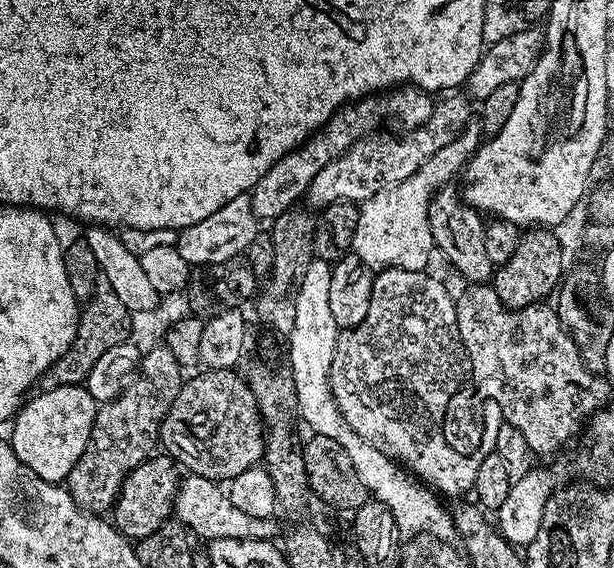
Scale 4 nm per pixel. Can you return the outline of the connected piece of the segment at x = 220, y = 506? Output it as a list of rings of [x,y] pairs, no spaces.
[[[187,474],[181,478],[178,492],[174,498],[174,515],[179,522],[185,524],[189,532],[193,531],[204,541],[212,542],[218,539],[252,539],[275,540],[278,531],[277,518],[251,517],[243,513],[230,501],[229,492],[217,481],[199,475]]]

